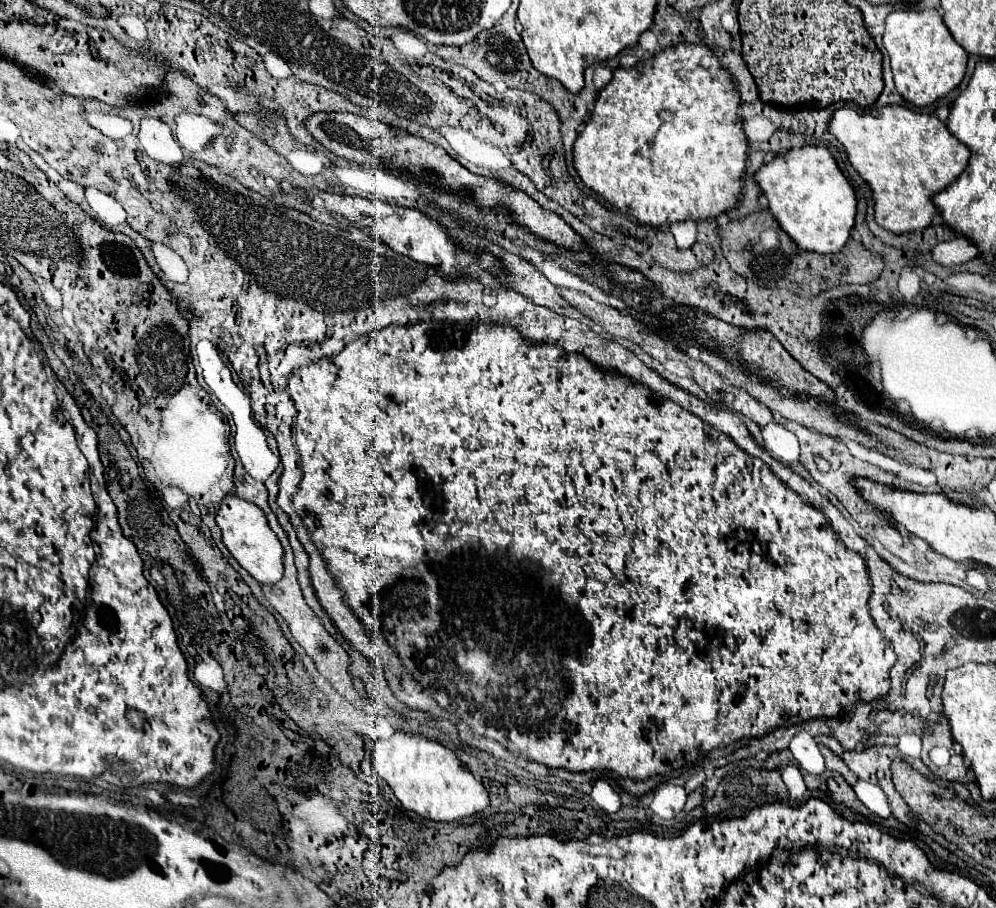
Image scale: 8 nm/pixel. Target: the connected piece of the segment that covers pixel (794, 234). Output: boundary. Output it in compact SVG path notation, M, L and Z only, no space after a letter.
M822 145L790 149L762 165L756 173L762 193L770 201L770 211L782 229L798 243L800 249L816 253L838 253L850 239L856 217L856 193L840 171L836 159Z

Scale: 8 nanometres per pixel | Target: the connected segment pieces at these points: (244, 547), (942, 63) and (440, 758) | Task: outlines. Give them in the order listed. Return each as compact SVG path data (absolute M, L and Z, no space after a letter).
M226 495L226 499L222 499L220 511L216 515L216 523L222 529L222 539L224 539L224 545L228 547L228 551L256 581L278 583L278 579L282 579L284 549L282 549L276 533L270 529L264 511L258 505L244 501L236 495Z
M894 11L886 17L884 47L892 61L896 91L912 105L930 105L952 89L956 89L966 75L968 53L954 41L944 27L942 15L934 11Z
M394 731L390 739L374 743L372 767L392 787L400 803L424 819L456 821L488 807L488 791L484 785L462 765L456 753L438 739Z

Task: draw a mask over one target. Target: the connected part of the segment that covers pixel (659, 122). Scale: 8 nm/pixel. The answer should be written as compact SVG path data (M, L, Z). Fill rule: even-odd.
M676 43L676 45L666 47L658 55L650 57L648 61L638 61L638 63L640 65L634 65L630 69L616 69L612 81L598 93L592 117L574 143L574 167L580 175L580 179L584 181L584 185L588 189L600 193L608 203L618 207L622 213L630 213L638 221L652 225L652 227L670 225L674 221L688 221L688 219L702 221L702 219L718 217L720 213L734 209L740 201L740 193L742 193L742 185L744 185L742 173L746 169L746 159L748 159L748 141L742 131L742 117L738 115L740 93L738 93L730 73L722 67L718 57L704 43Z

